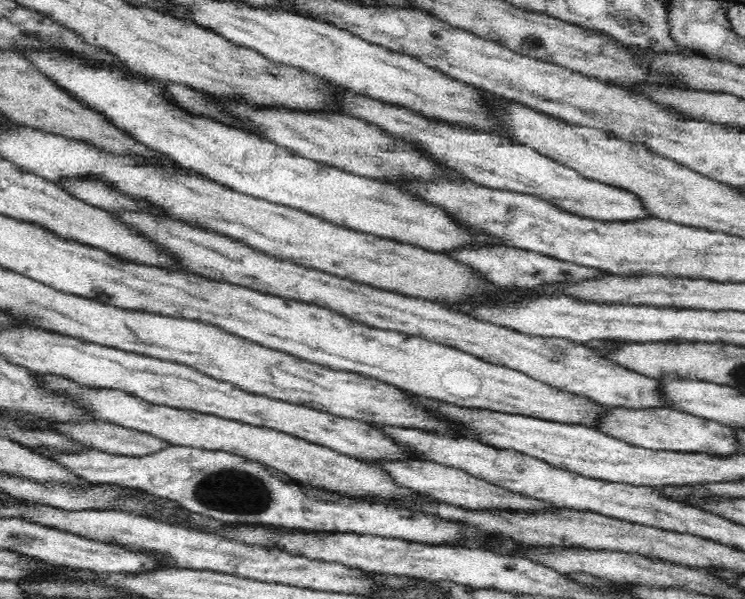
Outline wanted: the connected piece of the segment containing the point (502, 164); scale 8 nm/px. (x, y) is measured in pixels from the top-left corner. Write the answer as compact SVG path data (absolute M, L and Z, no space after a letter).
M342 89L341 100L346 114L377 124L402 139L416 139L417 144L430 151L438 163L458 169L475 184L537 196L570 214L603 223L630 223L655 218L637 193L586 178L576 169L568 168L532 147L512 143L505 136L486 135L449 124L432 124L415 112L354 94L347 89Z

